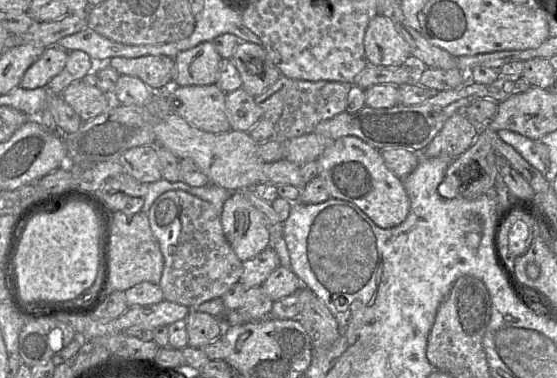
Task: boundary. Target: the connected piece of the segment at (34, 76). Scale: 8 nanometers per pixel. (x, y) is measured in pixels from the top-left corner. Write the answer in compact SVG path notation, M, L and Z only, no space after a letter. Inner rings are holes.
M58 46L46 48L26 70L19 86L25 89L47 87L49 81L64 69L67 60L68 52L64 49Z

